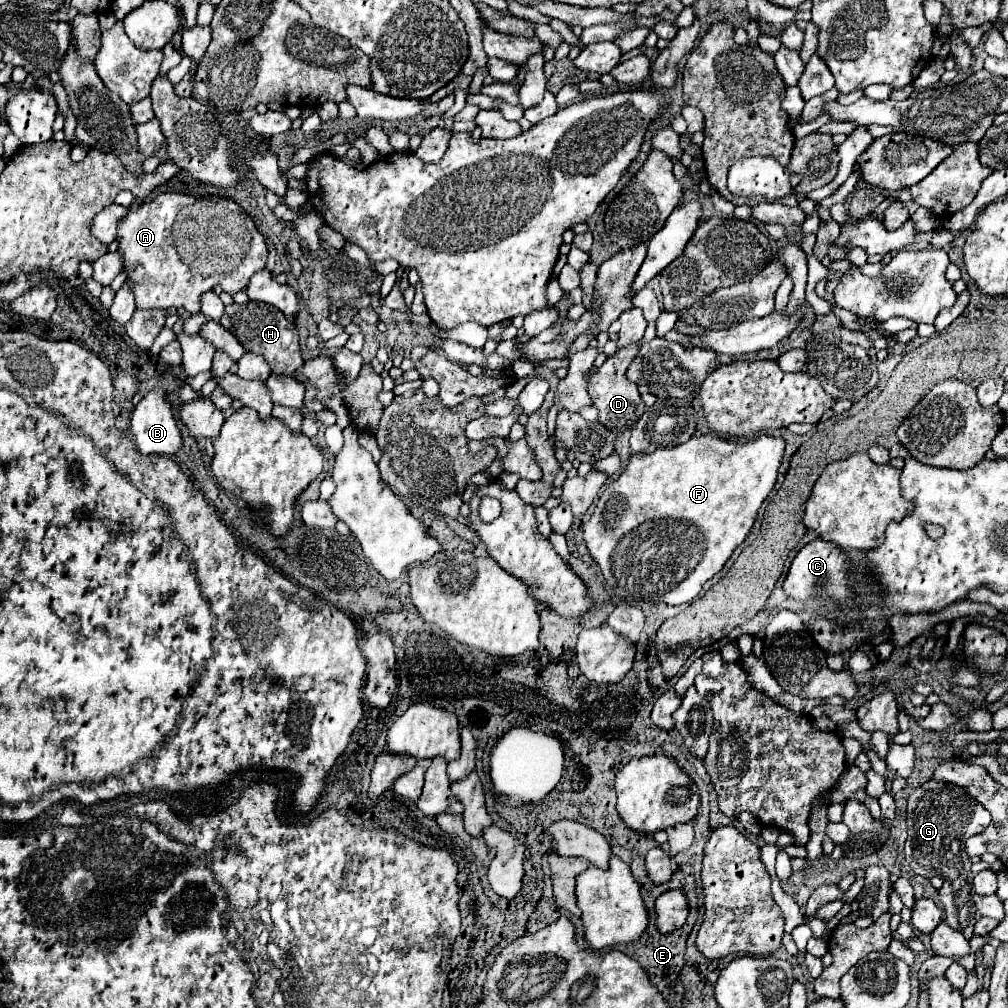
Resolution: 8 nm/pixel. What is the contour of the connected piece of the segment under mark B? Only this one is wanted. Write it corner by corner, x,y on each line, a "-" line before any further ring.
152,388
132,412
132,434
142,454
174,454
182,436
166,392

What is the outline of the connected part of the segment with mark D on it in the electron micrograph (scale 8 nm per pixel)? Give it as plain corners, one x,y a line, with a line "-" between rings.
632,344
624,350
618,350
614,356
609,356
606,361
596,369
592,380
588,382
588,392
593,406
598,408
598,420
608,426
612,432
622,432
628,426
634,426
636,420
644,414
644,402
638,394
638,386
626,380
626,370
632,358
638,354
638,346

